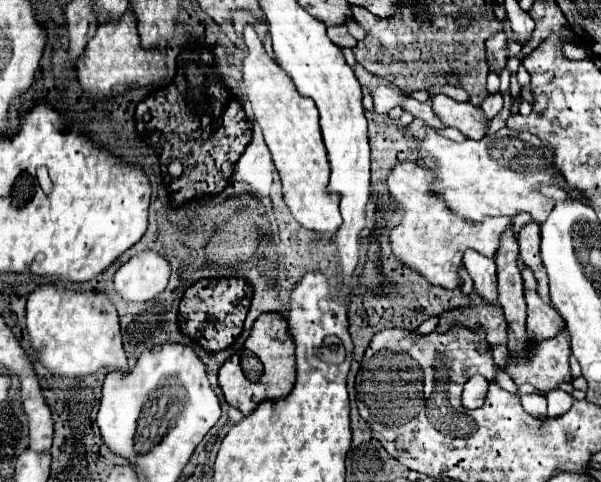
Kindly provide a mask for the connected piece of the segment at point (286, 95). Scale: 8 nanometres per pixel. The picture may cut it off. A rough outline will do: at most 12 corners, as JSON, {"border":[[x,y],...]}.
{"border":[[245,27],[247,99],[301,227],[333,237],[313,99]]}

